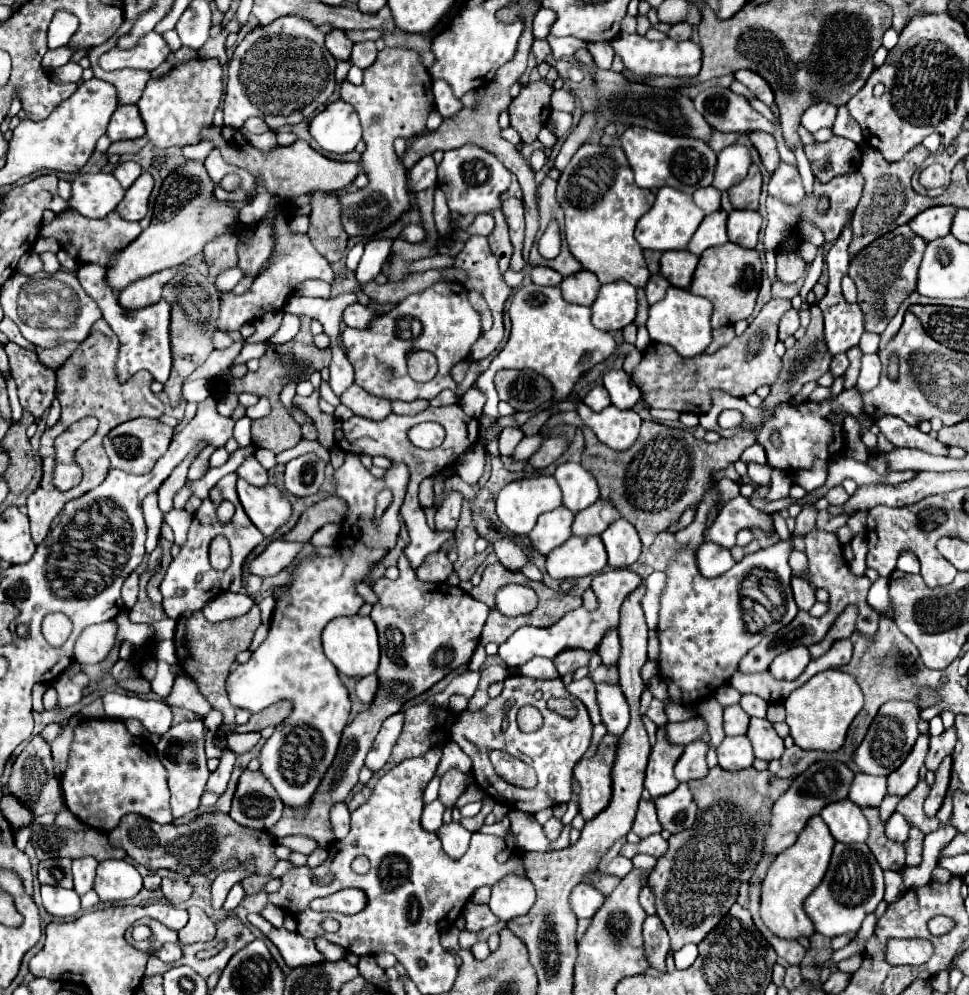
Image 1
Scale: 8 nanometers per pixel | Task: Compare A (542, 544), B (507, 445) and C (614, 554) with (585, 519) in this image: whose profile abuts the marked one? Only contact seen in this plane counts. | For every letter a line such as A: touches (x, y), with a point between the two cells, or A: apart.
A: touches (572, 523)
B: apart
C: touches (609, 525)

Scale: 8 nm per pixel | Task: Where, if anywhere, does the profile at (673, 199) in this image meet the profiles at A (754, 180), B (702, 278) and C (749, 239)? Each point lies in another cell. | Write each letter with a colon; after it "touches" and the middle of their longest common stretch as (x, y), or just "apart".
A: apart
B: apart
C: apart

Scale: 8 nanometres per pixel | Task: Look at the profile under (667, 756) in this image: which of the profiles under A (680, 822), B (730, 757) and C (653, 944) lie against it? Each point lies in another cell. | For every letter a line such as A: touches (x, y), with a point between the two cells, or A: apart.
A: touches (667, 793)
B: apart
C: apart

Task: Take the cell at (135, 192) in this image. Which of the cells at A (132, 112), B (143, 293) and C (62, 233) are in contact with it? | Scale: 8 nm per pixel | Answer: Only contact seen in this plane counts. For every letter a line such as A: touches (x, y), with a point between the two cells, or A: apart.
A: apart
B: apart
C: touches (125, 219)

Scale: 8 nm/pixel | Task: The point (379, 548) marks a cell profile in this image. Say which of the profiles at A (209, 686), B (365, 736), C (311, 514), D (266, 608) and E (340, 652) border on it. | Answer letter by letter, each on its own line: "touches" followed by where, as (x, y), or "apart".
A: touches (227, 692)
B: touches (323, 774)
C: touches (344, 504)
D: touches (272, 611)
E: touches (322, 643)

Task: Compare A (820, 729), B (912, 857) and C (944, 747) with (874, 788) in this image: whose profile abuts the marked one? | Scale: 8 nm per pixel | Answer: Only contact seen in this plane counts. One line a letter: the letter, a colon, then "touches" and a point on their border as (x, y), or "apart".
A: apart
B: apart
C: apart

